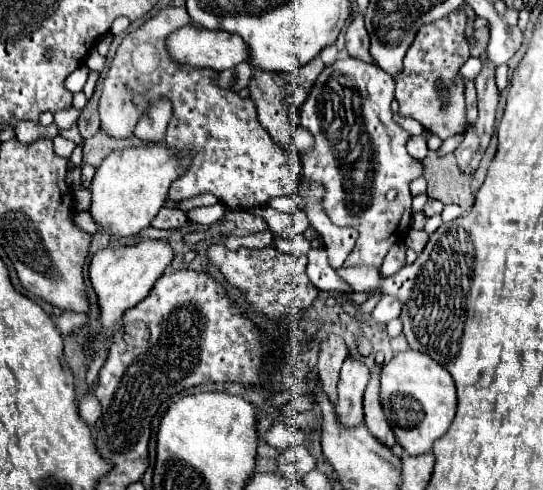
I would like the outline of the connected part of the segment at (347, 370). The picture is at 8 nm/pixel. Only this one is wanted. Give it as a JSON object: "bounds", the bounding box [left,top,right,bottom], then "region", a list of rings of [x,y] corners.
{"bounds":[336,357,370,429],"region":[[[348,357],[340,371],[338,403],[336,403],[336,417],[342,427],[350,429],[350,427],[358,427],[364,423],[362,397],[364,397],[364,389],[368,381],[370,381],[368,367]]]}

